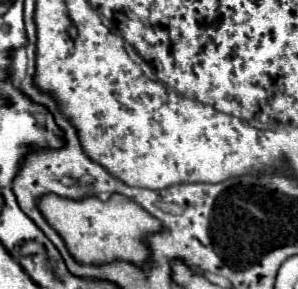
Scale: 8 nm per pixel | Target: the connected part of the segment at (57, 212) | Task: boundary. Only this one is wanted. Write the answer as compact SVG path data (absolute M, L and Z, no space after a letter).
M45 195L39 201L39 209L49 225L53 225L53 229L65 239L69 253L79 263L99 265L123 259L143 265L149 259L149 249L145 247L143 237L161 229L161 223L155 217L123 195L111 195L109 201L101 201L97 197L73 201L57 195Z

